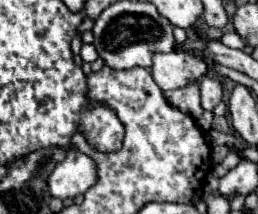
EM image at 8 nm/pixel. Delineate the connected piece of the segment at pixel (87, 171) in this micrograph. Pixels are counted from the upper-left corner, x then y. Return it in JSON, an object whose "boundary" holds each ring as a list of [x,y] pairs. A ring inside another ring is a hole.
{"boundary":[[[70,148],[66,158],[48,176],[48,192],[54,198],[74,198],[96,182],[96,164],[86,154]]]}

